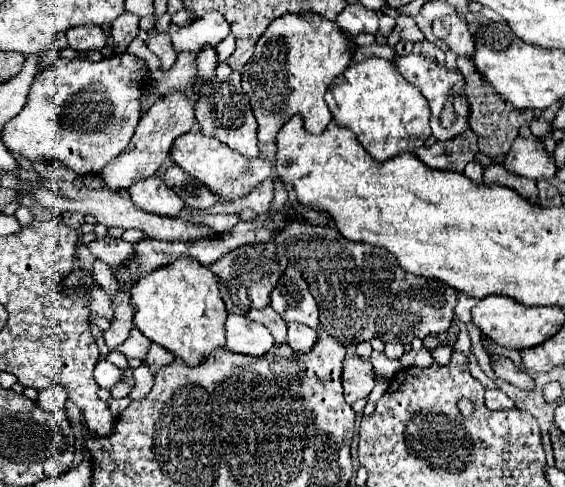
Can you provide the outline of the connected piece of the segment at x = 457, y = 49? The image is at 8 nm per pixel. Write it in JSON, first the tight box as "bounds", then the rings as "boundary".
{"bounds":[433,16,473,56],"boundary":[[[443,16],[433,22],[433,34],[443,40],[457,56],[469,56],[473,52],[473,36],[467,30],[463,16]]]}

